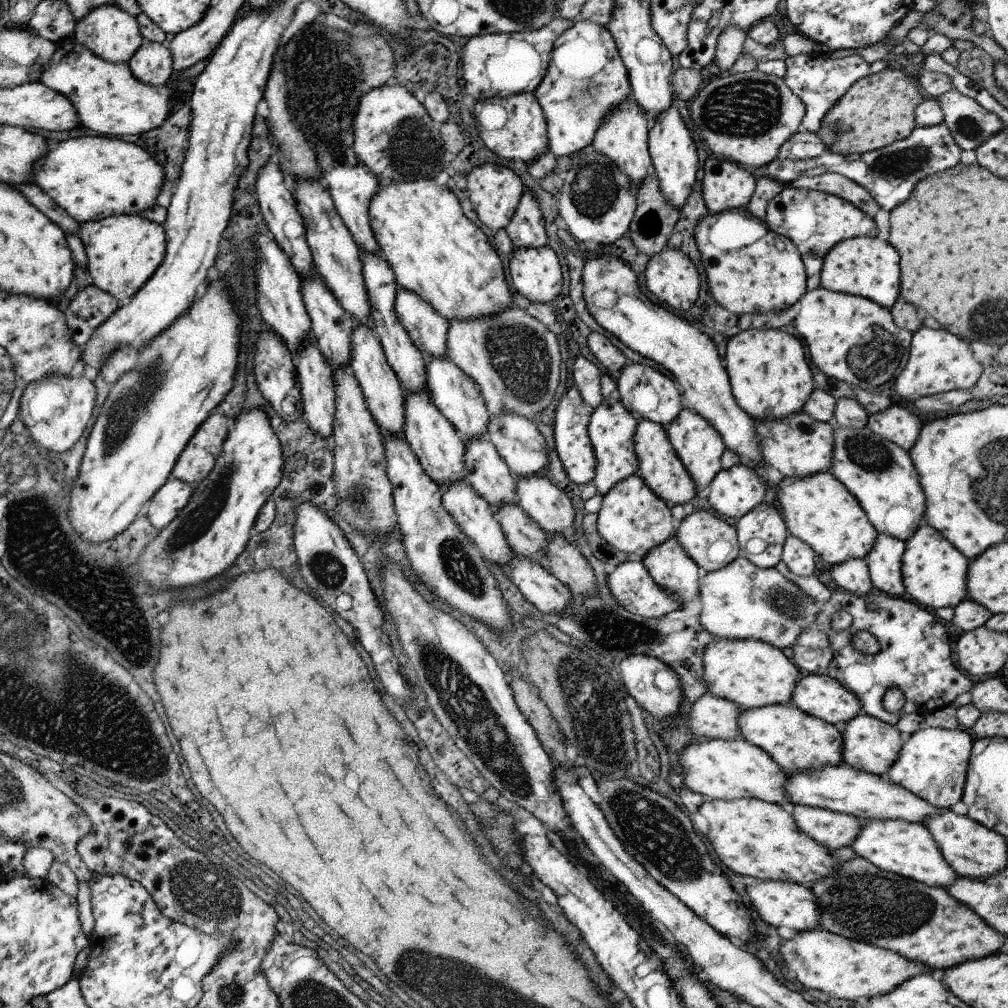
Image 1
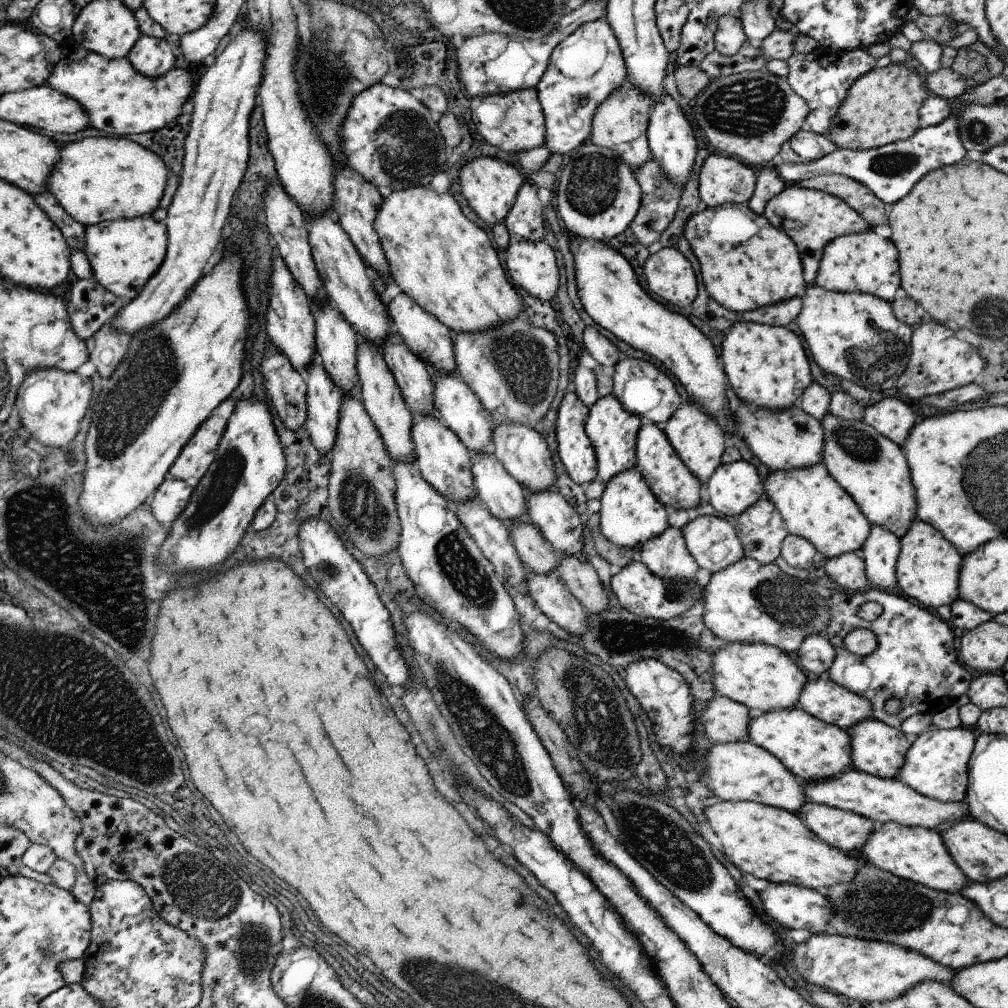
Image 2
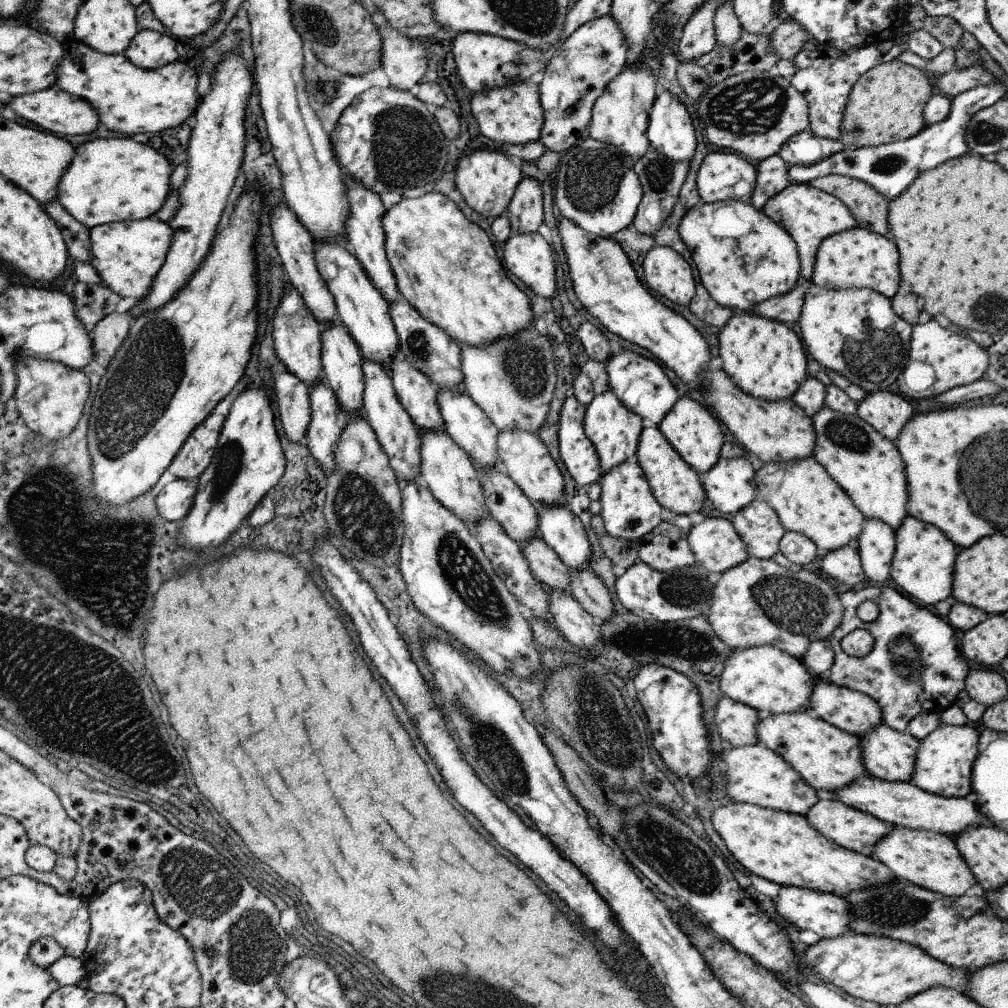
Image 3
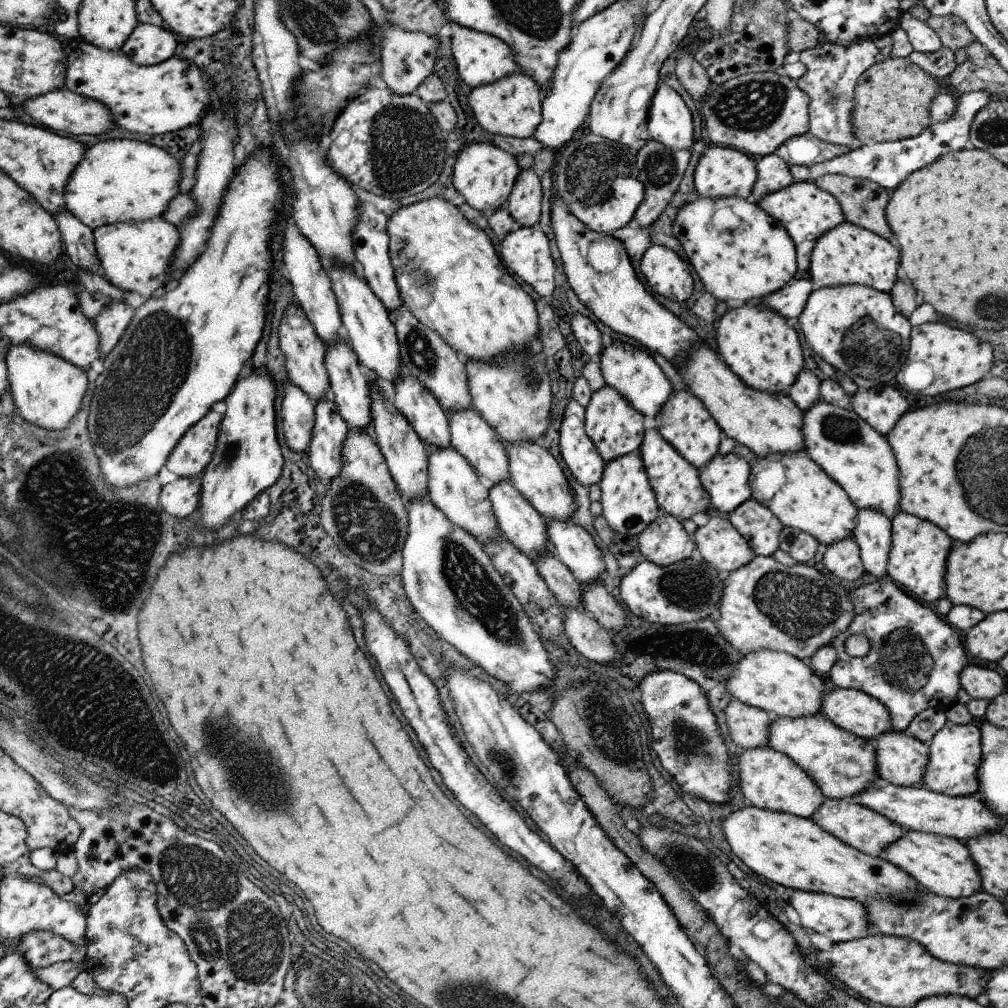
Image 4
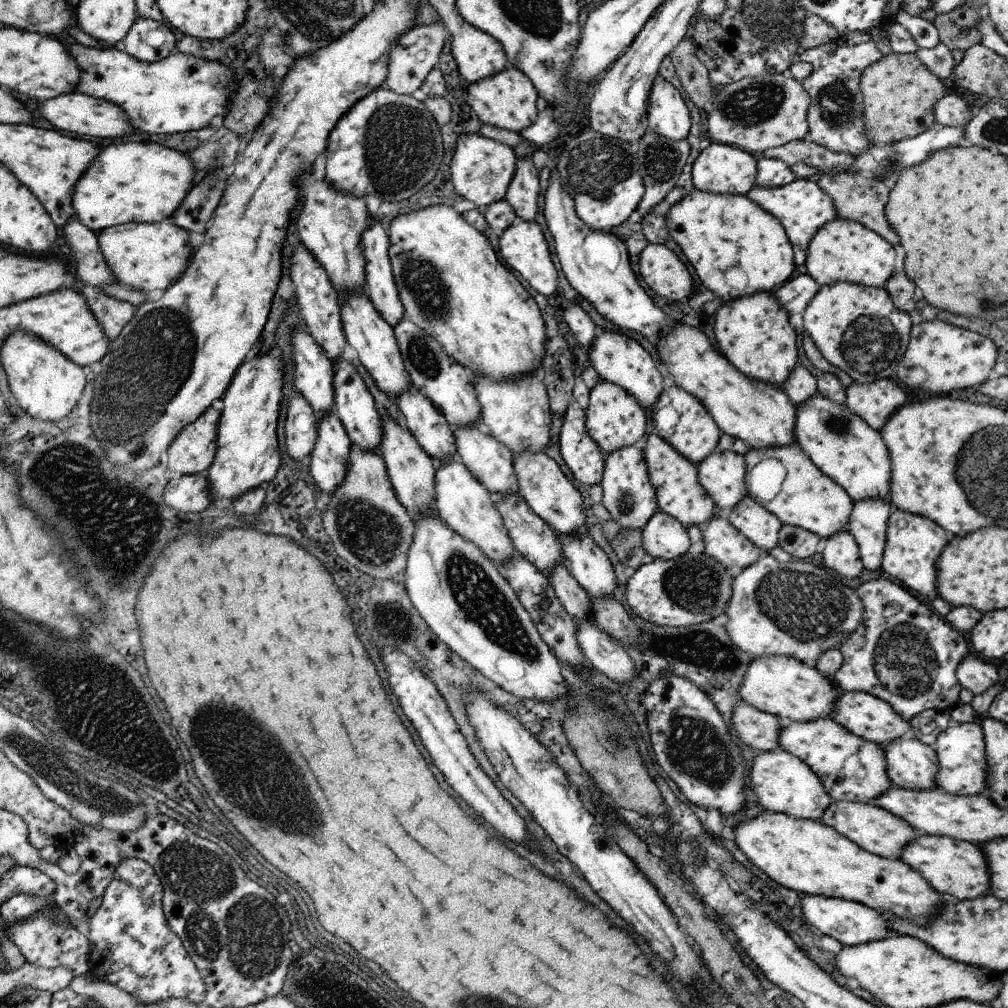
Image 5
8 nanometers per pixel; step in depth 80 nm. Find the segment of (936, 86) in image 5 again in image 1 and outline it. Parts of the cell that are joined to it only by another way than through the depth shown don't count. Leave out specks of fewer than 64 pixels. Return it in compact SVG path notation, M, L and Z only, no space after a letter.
M903 68L882 69L857 80L822 119L818 136L827 150L862 154L905 139L916 128L915 110L926 96L916 77Z

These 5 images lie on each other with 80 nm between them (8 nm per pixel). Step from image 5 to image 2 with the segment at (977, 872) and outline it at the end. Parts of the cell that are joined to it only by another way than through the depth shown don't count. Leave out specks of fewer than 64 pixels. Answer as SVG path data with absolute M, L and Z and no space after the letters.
M895 822L879 824L861 850L863 858L874 867L937 891L960 893L970 882L937 830L902 826Z

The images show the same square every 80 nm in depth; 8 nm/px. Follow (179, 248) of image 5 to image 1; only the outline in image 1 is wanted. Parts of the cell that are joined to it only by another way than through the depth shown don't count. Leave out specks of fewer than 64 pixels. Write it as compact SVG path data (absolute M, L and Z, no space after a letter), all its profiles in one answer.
M120 215L90 223L81 223L79 226L79 237L87 254L86 270L91 276L92 283L100 290L117 298L120 304L129 302L134 298L142 290L144 284L155 274L156 270L162 266L162 262L166 258L166 228L162 224L148 220L140 215Z

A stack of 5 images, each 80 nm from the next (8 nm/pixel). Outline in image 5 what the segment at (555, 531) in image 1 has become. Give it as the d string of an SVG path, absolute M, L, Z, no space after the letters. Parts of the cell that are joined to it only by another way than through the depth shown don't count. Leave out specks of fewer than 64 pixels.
M585 534L560 535L564 565L591 598L613 598L616 573L609 556Z

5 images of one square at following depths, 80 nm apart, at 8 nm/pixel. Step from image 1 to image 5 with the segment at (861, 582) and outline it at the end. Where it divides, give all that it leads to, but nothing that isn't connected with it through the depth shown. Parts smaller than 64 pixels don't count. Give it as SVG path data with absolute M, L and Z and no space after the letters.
M845 528L826 539L822 558L828 569L848 578L858 576L865 568L858 543Z

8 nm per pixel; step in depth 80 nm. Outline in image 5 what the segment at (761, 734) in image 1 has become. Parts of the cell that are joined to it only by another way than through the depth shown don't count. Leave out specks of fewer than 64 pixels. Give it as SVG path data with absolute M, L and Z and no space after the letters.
M830 716L808 722L785 721L779 746L812 769L834 801L872 803L894 787L887 775L884 748L852 734Z

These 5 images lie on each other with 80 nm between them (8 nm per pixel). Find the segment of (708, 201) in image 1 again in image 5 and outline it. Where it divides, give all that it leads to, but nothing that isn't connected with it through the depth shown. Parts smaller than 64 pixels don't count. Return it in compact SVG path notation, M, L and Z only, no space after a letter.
M711 142L695 158L691 168L693 185L698 191L716 194L746 195L756 184L757 161L749 152L741 148L722 143Z

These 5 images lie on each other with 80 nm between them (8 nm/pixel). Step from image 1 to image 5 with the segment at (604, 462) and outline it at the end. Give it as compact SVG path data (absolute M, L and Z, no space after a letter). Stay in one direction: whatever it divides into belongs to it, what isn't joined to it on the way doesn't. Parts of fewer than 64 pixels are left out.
M599 380L589 392L589 403L585 410L586 430L604 452L604 456L616 449L641 444L647 436L645 408L624 388L608 381Z

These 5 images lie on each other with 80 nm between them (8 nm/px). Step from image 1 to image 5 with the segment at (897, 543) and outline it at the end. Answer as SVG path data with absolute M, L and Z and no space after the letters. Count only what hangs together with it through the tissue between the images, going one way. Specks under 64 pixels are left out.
M884 499L853 501L845 529L856 539L863 565L868 570L881 570L888 517L893 509Z

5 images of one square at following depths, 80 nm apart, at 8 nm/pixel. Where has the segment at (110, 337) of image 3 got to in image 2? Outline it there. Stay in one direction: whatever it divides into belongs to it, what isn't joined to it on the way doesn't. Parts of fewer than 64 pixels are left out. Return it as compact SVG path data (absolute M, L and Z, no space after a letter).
M112 322L104 323L95 333L95 346L90 354L90 362L96 366L98 374L107 379L114 372L126 351L129 334L115 329Z

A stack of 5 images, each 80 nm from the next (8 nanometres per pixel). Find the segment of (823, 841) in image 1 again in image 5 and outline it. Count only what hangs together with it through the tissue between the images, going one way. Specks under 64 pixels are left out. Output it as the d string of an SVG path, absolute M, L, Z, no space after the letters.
M834 801L824 811L820 822L832 827L837 833L847 836L865 851L889 859L898 859L904 847L919 835L912 826L899 816L872 803Z

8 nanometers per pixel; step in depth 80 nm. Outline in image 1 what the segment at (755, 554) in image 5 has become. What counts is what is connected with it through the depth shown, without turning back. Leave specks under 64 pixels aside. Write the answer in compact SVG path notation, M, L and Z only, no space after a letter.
M696 510L696 512L688 515L680 523L680 527L674 532L674 536L686 551L686 554L693 558L700 568L707 570L708 573L724 568L735 558L742 555L737 539L737 530L734 526L707 511Z

